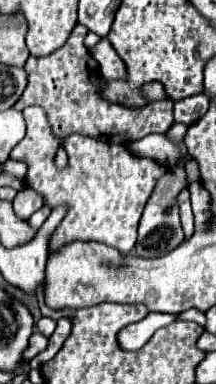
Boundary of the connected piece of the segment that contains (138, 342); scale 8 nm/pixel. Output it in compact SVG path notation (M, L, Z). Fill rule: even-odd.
M151 312L147 318L143 318L141 322L135 322L131 326L125 326L121 332L119 332L119 346L123 350L137 350L141 348L151 336L155 330L159 330L161 326L167 326L171 322L175 322L177 316L171 316L171 314L155 314Z

